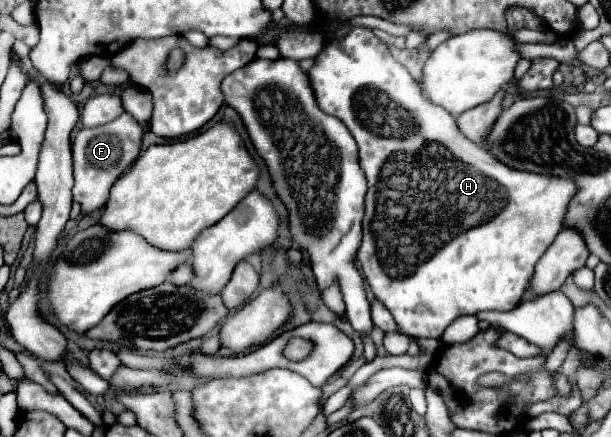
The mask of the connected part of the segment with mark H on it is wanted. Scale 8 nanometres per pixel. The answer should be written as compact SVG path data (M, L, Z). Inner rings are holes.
M352 28L350 34L342 40L332 40L324 46L324 50L316 56L314 68L308 72L312 80L312 88L316 92L316 100L320 108L336 118L340 118L350 134L354 136L358 148L360 148L360 166L366 174L368 180L368 194L366 194L366 214L362 220L362 244L358 248L356 260L364 272L364 278L374 292L376 300L380 300L394 316L398 322L400 330L408 336L414 338L434 338L440 339L444 330L451 322L462 315L475 315L480 310L502 310L508 312L518 306L522 300L524 292L530 286L530 280L534 276L534 266L542 258L542 254L548 250L548 246L554 242L556 234L564 226L564 216L568 212L570 200L576 196L578 186L568 178L560 176L550 176L550 174L534 174L534 172L524 172L524 170L514 170L500 160L496 160L492 154L484 152L484 148L468 142L468 138L456 128L456 122L452 114L448 114L444 108L436 106L430 102L424 94L420 84L410 76L410 72L398 64L388 46L380 42L370 28Z

